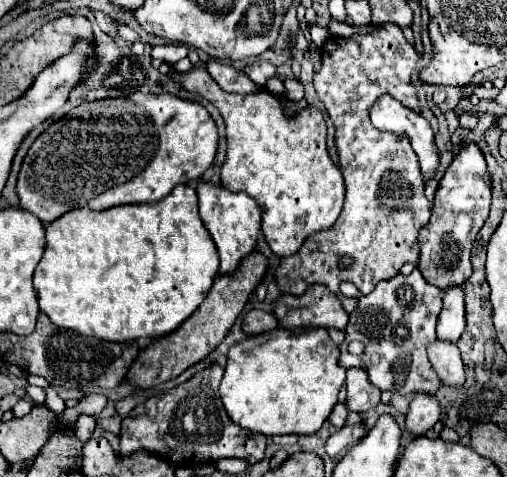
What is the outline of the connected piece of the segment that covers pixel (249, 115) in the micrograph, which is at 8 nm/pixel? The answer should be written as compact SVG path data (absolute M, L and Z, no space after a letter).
M191 68L185 74L173 72L169 74L173 82L177 82L187 92L199 94L205 100L209 100L219 114L225 120L225 132L227 132L227 156L221 164L221 186L231 192L247 192L251 198L257 200L261 212L263 212L263 234L269 244L269 248L277 256L295 254L299 246L303 244L303 238L311 232L327 230L333 226L335 218L341 212L343 198L345 198L345 186L341 170L333 164L333 160L327 154L325 148L325 118L317 108L301 108L293 112L293 116L287 116L279 96L271 94L269 90L261 88L253 94L229 94L219 88L219 84L209 76L205 68Z

